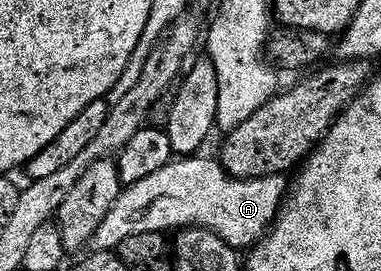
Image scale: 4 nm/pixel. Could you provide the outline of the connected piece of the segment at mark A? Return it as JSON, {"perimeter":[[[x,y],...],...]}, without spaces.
{"perimeter":[[[181,157],[169,163],[159,173],[151,173],[138,183],[122,190],[114,207],[93,235],[93,251],[116,252],[117,246],[135,233],[169,233],[174,229],[194,225],[214,231],[236,249],[252,249],[265,238],[277,222],[277,212],[287,198],[285,175],[270,179],[235,179],[226,173],[216,158]]]}

